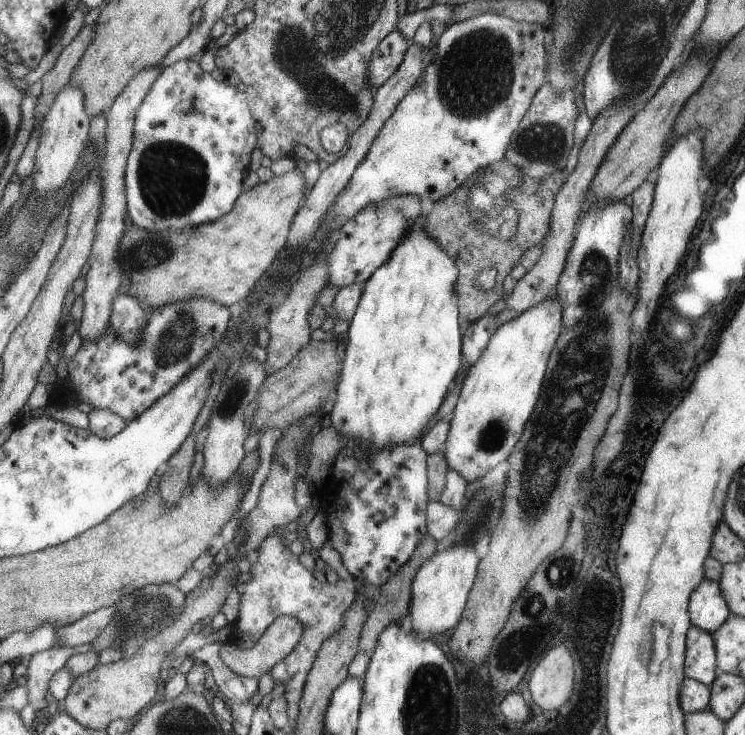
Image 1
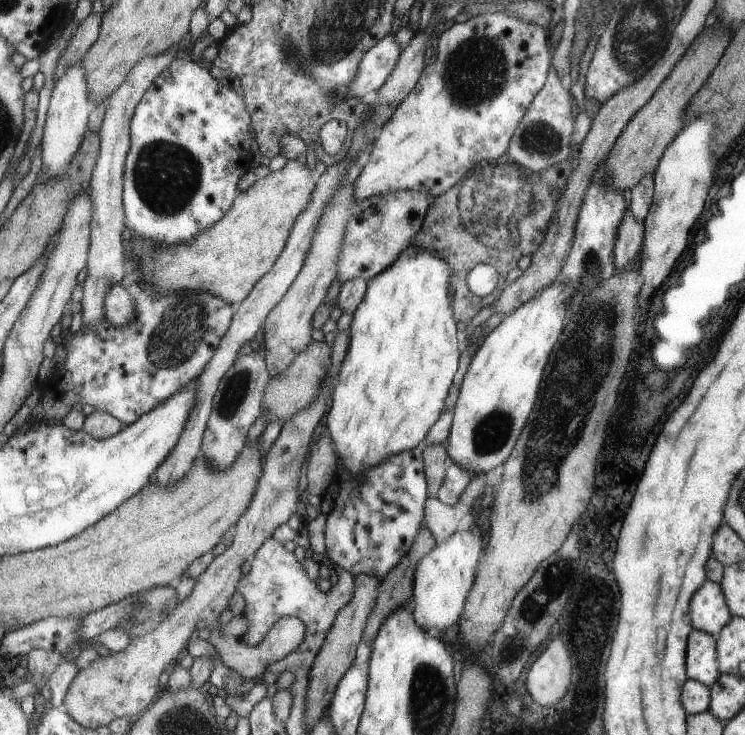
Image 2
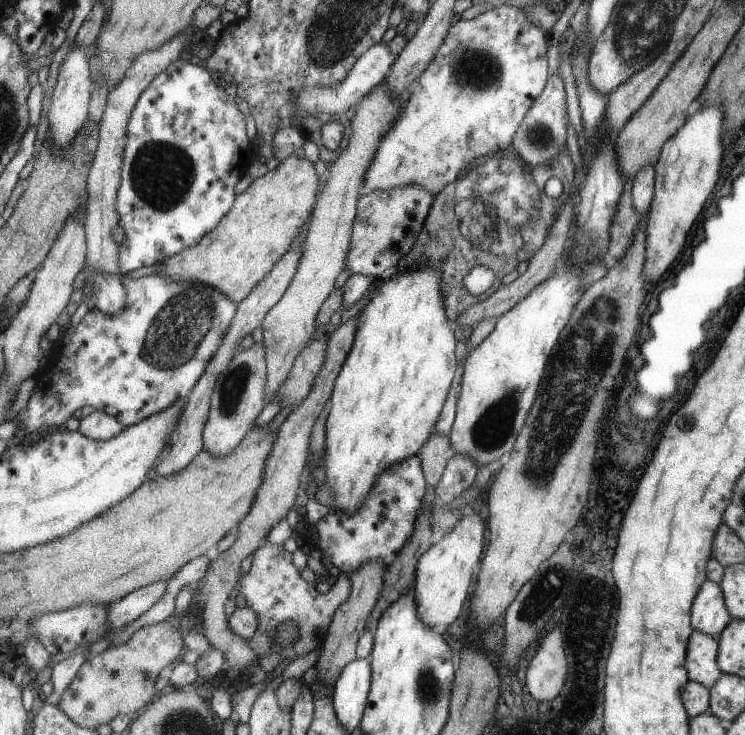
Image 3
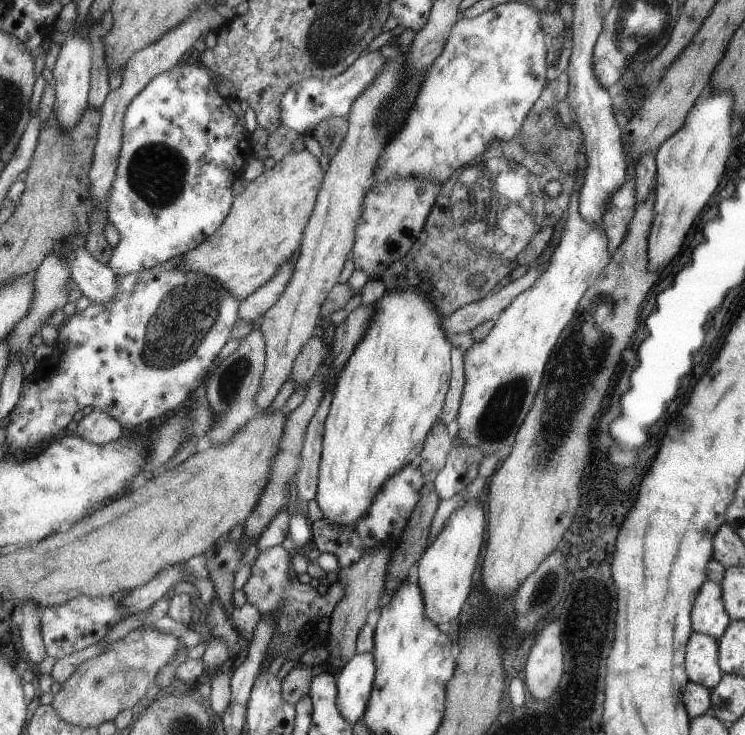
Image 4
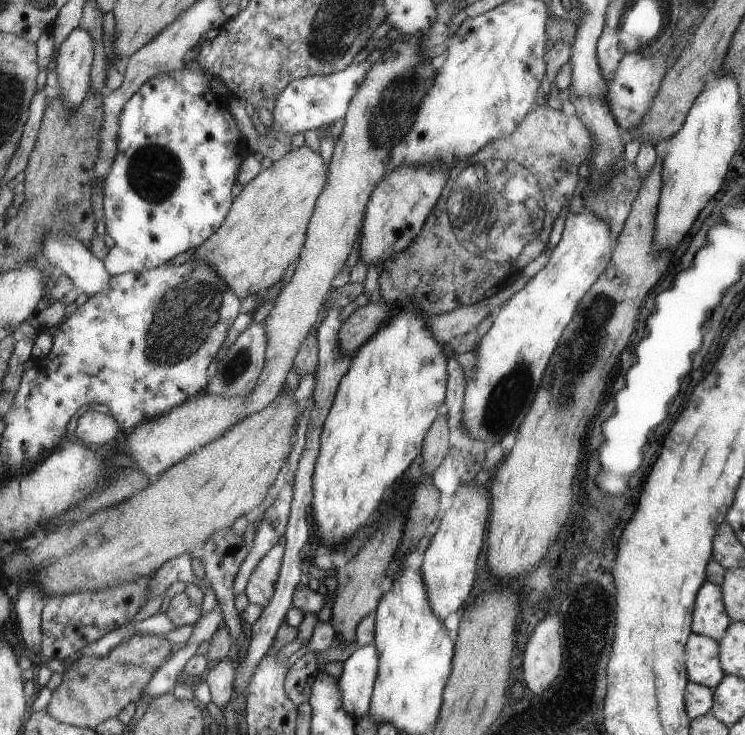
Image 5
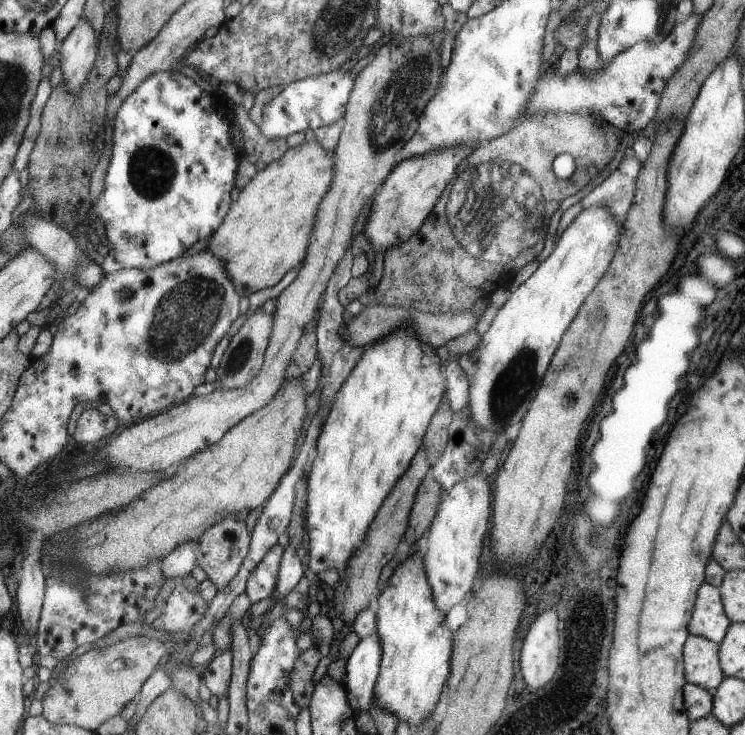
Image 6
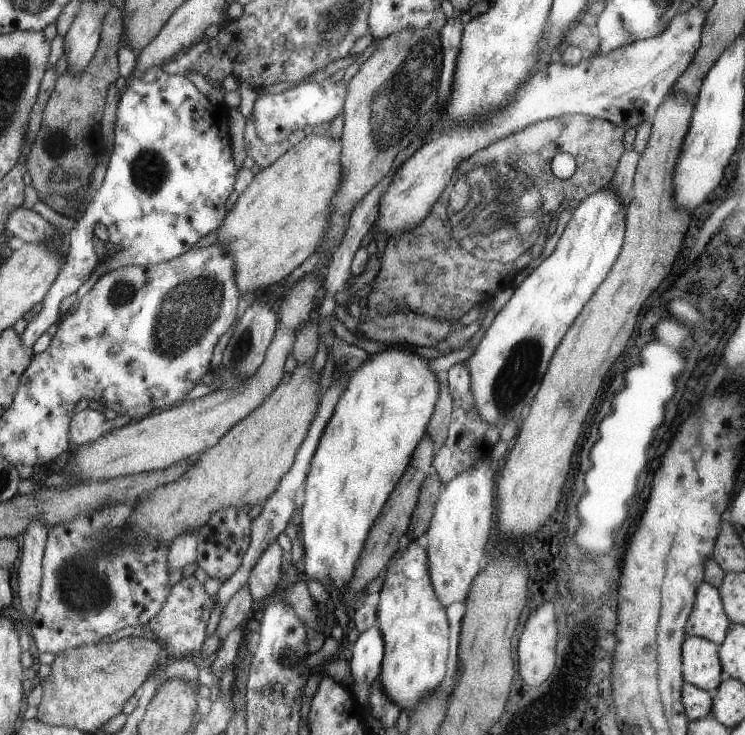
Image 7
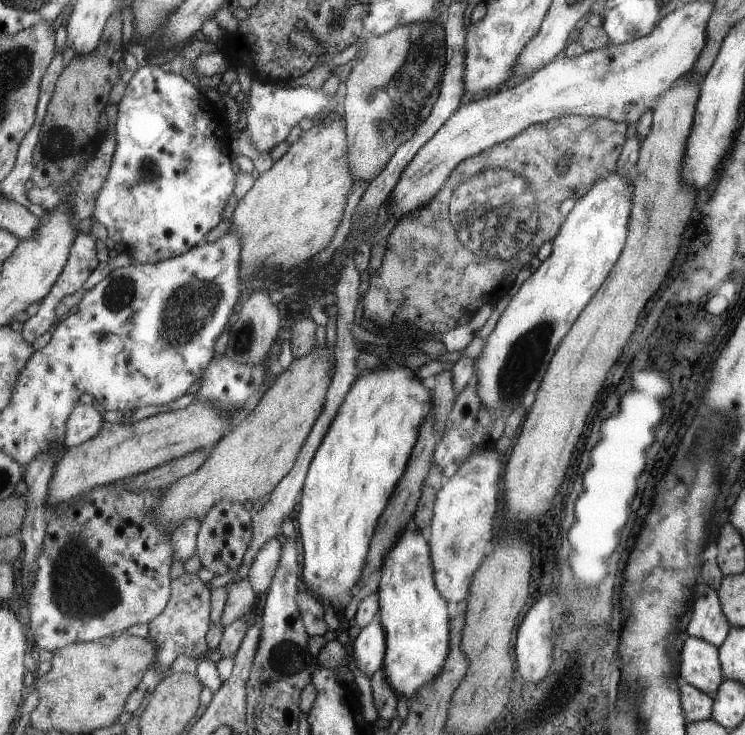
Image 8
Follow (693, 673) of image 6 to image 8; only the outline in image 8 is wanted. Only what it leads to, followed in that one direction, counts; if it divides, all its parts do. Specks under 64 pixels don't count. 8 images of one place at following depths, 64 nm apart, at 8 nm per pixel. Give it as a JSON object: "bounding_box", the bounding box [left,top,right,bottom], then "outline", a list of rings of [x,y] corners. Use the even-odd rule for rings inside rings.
{"bounding_box":[678,637,724,692],"outline":[[[687,637],[678,651],[679,676],[685,682],[701,692],[718,690],[724,678],[718,659],[718,648],[705,640]]]}

